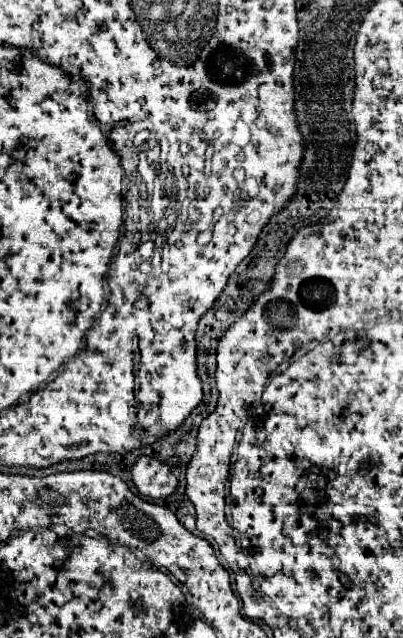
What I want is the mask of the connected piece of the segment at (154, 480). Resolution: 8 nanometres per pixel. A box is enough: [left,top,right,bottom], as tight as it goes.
[131,457,177,499]

